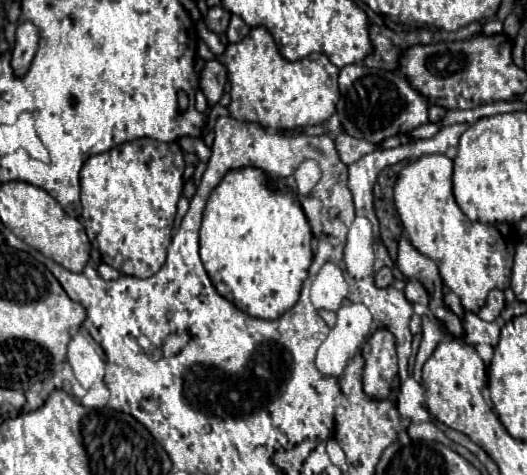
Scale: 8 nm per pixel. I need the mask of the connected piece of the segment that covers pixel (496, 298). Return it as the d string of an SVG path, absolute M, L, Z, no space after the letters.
M492 290L492 292L488 294L488 300L486 300L484 308L478 312L478 316L480 316L482 320L492 322L496 316L500 316L502 308L504 308L504 294L502 294L502 290Z

